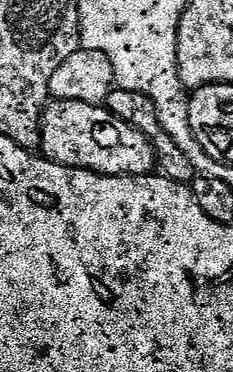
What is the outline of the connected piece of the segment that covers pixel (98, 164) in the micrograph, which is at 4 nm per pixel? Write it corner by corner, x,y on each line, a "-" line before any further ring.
53,101
42,115
39,149
43,157
63,166
93,170
95,174
150,174
157,169
156,150
136,126
108,111
107,105

